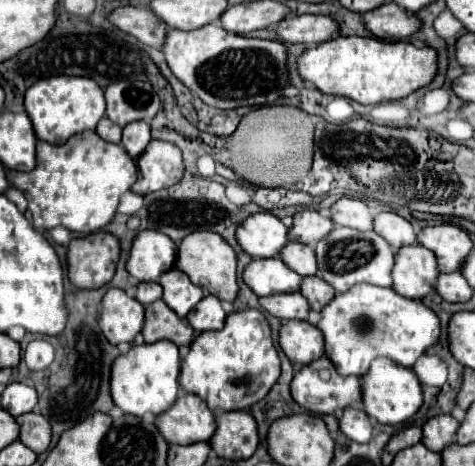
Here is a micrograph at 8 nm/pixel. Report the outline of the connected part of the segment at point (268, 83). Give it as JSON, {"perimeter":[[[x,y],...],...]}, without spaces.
{"perimeter":[[[215,23],[195,31],[169,29],[163,53],[173,75],[209,107],[237,109],[243,105],[273,105],[281,97],[281,91],[289,87],[287,47],[281,41],[249,39],[229,33]]]}

